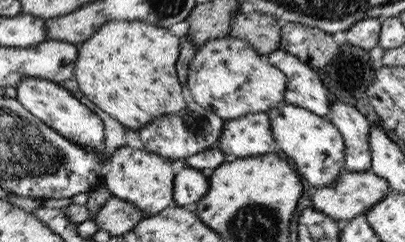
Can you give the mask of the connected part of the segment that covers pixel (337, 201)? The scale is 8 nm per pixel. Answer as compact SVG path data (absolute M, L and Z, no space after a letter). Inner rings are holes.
M343 170L339 173L337 180L333 184L314 188L314 191L311 193L310 202L315 210L342 223L356 214L364 214L368 208L371 208L372 204L377 204L386 195L387 189L389 189L388 182L369 170L365 172Z

